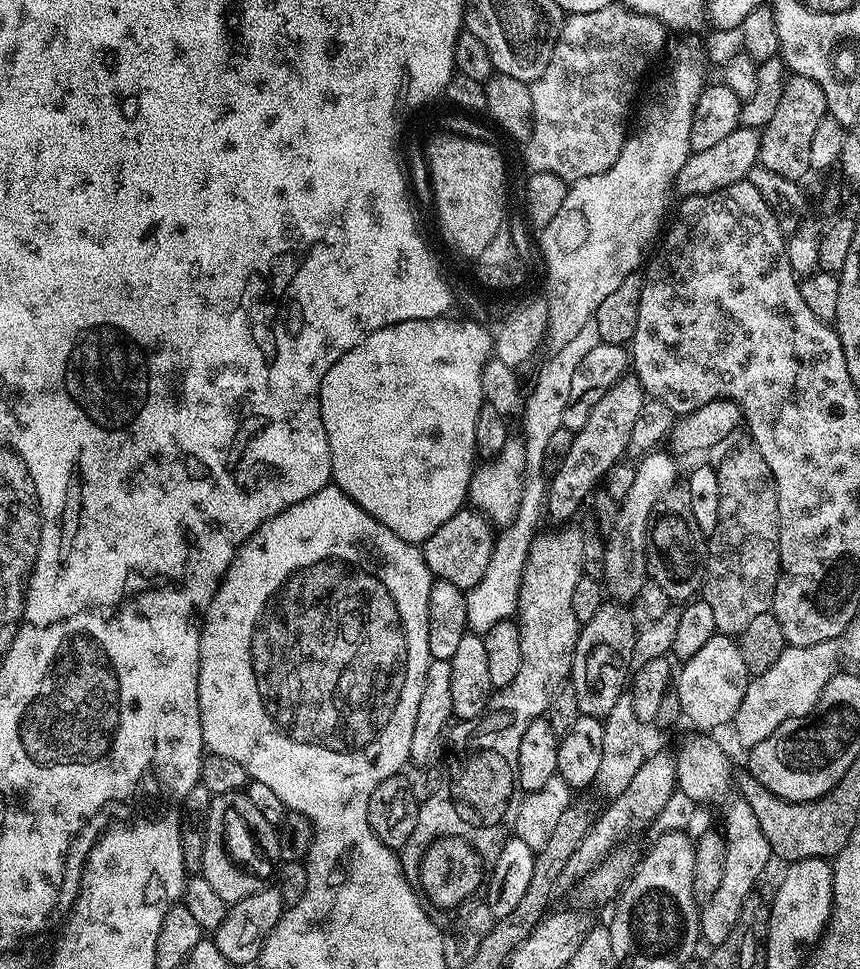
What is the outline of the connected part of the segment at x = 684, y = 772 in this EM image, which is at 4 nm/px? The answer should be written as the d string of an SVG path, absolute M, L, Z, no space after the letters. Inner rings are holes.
M696 734L696 737L676 756L676 787L686 798L690 798L697 806L717 804L724 808L724 828L722 835L725 842L725 866L722 882L708 904L698 912L698 932L708 946L715 946L726 941L730 930L742 911L742 902L754 892L756 880L765 875L768 860L773 859L770 846L766 842L766 834L762 834L762 826L758 826L758 818L754 818L754 810L750 810L750 802L734 791L734 767L728 752L715 740L712 734Z

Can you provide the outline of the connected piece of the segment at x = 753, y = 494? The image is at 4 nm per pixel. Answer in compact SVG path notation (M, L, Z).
M755 446L748 448L736 448L721 464L716 468L718 474L718 522L714 526L714 530L707 537L708 554L704 561L704 586L702 589L702 598L710 606L710 611L714 613L714 626L717 633L733 638L739 637L742 630L746 630L746 626L750 626L753 618L758 618L758 614L769 611L772 607L772 599L774 598L774 590L776 583L780 577L780 523L778 522L778 498L776 497L776 484L772 480L770 474L770 466L766 466L766 458L762 458L762 454Z

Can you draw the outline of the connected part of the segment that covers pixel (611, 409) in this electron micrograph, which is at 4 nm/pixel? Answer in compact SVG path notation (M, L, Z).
M625 378L615 384L602 396L602 402L594 406L586 426L579 428L572 437L570 454L566 454L564 463L551 473L550 483L546 488L547 511L561 512L564 516L572 516L580 508L584 499L593 495L594 489L608 475L609 470L625 459L627 443L634 420L646 401L646 393L640 381Z

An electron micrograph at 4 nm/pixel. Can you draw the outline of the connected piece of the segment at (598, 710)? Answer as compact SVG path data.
M605 602L598 606L598 614L581 627L570 677L570 692L577 698L581 716L608 716L614 702L625 695L632 668L632 647L638 631L638 624L632 621L633 613L629 612L620 604Z

